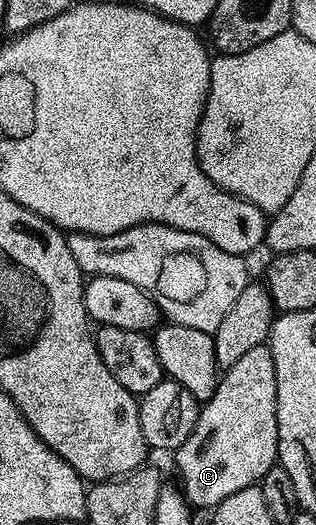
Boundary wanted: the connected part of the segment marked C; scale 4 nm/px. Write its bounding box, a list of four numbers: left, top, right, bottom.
[176,345,278,508]

